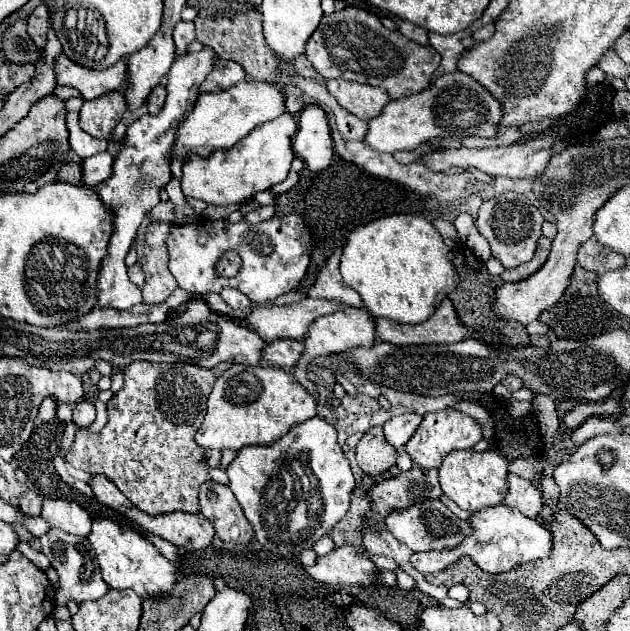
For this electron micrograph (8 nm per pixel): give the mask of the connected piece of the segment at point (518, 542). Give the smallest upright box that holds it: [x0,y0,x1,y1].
[410,505,552,573]

